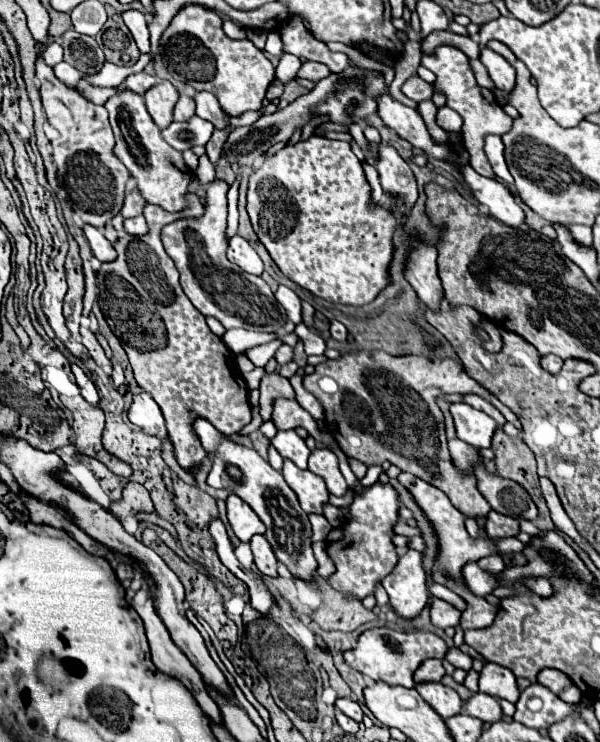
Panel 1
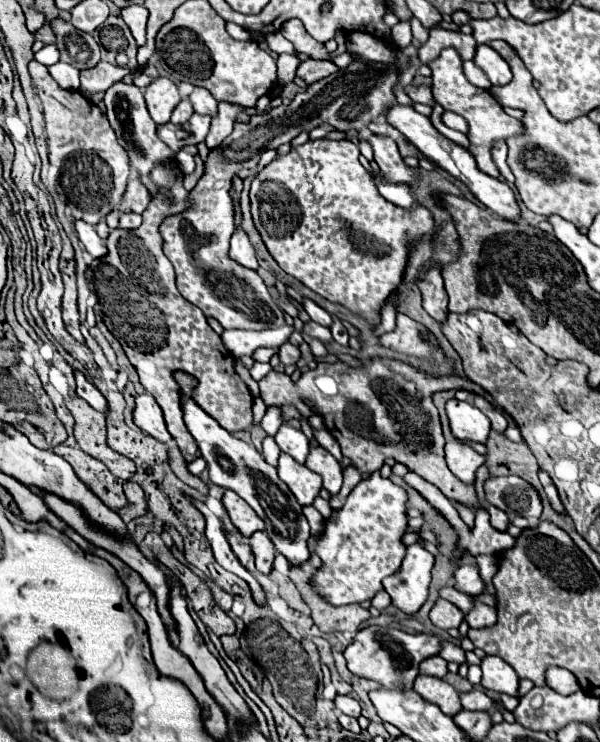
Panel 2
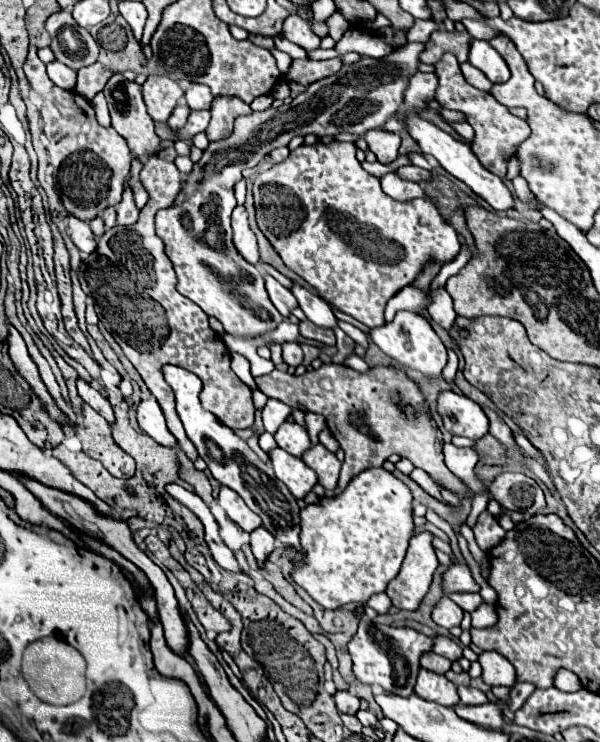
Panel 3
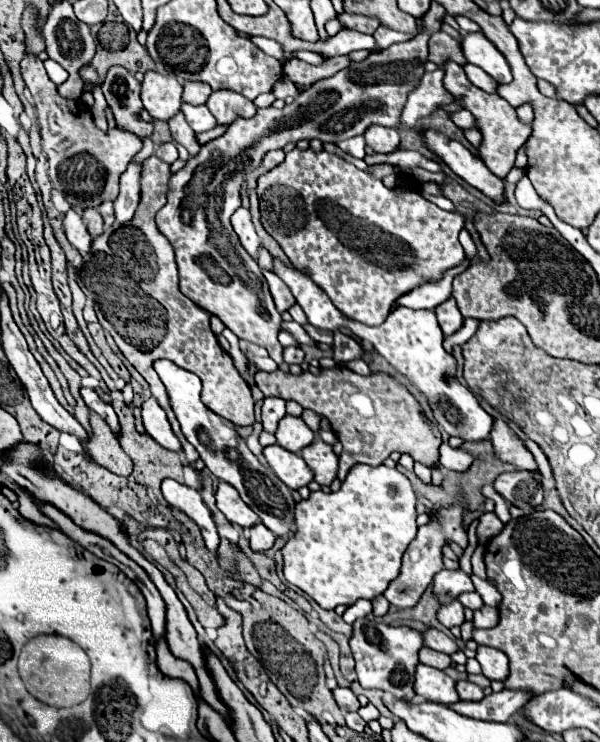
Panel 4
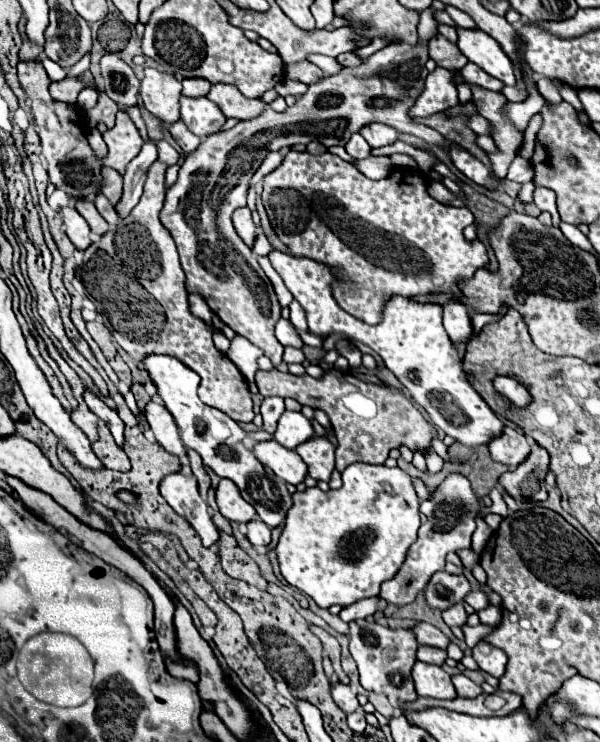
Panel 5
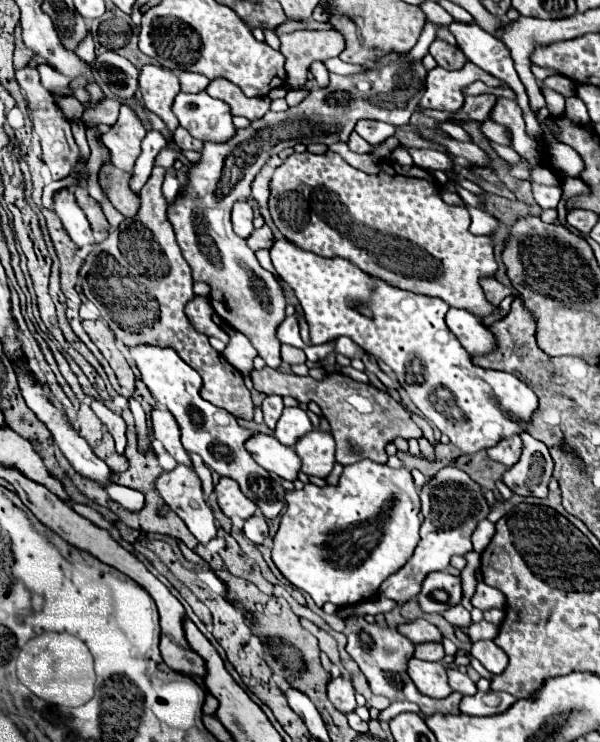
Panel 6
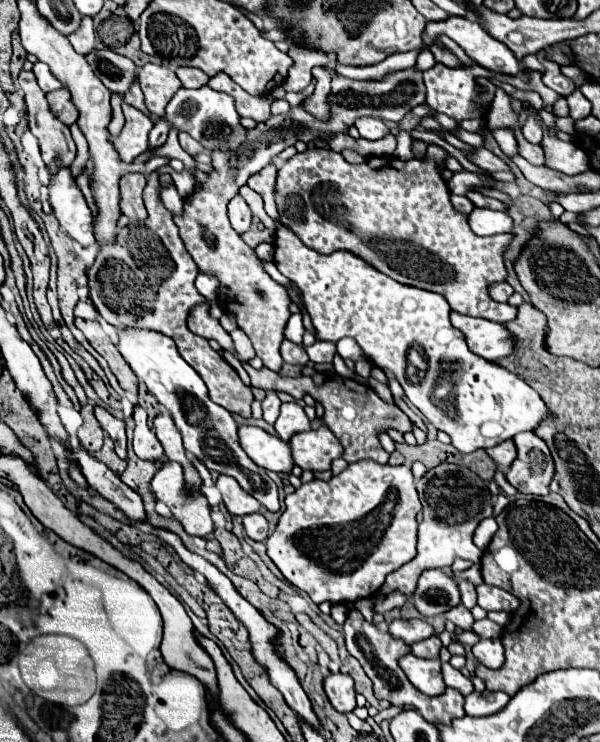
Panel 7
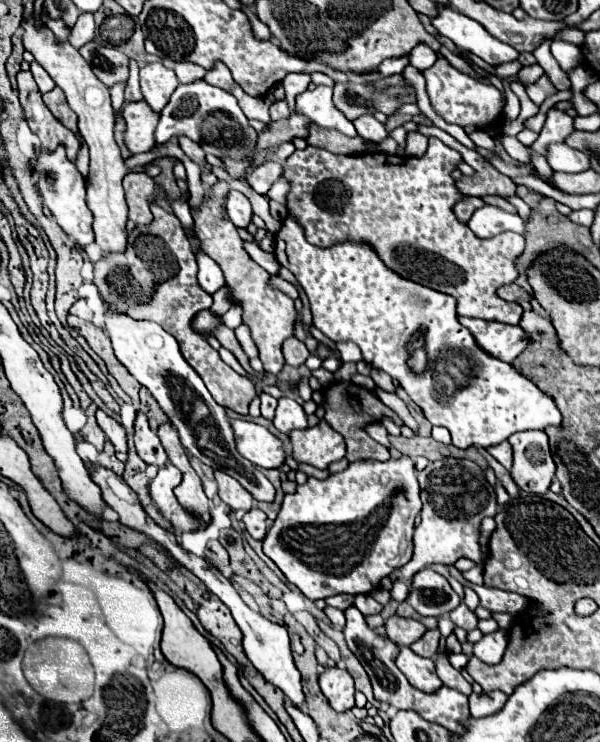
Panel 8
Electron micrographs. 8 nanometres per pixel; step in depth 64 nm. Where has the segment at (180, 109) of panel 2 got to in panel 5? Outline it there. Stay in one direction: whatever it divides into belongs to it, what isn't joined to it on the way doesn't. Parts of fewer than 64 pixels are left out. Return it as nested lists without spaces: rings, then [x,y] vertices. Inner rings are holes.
[[[182,120],[174,122],[174,126],[170,124],[170,126],[168,126],[168,132],[170,132],[170,136],[176,140],[176,144],[178,144],[184,152],[194,152],[194,150],[198,148],[198,144],[200,144],[200,138],[194,136],[194,134],[186,128],[186,124],[182,124]]]

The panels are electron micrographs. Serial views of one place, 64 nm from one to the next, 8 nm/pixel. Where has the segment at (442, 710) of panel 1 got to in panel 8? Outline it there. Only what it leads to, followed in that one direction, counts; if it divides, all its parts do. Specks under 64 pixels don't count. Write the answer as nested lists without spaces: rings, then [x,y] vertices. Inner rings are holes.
[[[400,646],[396,666],[402,670],[402,674],[414,688],[426,694],[432,694],[442,688],[442,680],[438,680],[438,674],[434,672],[434,660],[414,654],[408,646]]]

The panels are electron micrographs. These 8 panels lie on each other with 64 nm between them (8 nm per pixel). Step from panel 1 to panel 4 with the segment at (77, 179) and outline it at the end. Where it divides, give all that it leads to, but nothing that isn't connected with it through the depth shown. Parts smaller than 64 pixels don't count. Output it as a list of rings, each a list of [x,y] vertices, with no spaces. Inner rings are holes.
[[[28,56],[22,60],[22,78],[36,102],[40,134],[44,138],[44,152],[48,156],[50,180],[54,188],[62,190],[70,206],[74,206],[78,212],[98,208],[106,200],[114,202],[118,196],[118,180],[134,154],[142,148],[142,142],[134,134],[118,128],[110,128],[106,132],[94,128],[90,108],[82,100],[62,98],[56,90],[56,84],[48,78],[40,58]]]

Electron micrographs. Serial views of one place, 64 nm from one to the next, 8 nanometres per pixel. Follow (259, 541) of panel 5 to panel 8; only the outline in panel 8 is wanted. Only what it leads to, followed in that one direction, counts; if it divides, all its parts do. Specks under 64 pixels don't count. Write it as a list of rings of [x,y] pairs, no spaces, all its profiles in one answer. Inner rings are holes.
[[[258,508],[246,512],[244,518],[242,518],[242,522],[246,524],[246,532],[248,532],[252,538],[256,538],[256,540],[262,540],[262,538],[266,536],[266,532],[268,532],[268,518],[266,518],[266,514],[264,514],[262,510],[258,510]]]

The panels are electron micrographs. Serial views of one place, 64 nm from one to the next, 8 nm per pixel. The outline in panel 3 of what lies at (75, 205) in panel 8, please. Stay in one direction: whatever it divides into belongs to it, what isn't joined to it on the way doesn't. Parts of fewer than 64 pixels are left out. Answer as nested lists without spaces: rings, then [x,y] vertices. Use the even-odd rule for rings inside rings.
[[[68,216],[68,218],[66,218],[66,226],[70,228],[70,238],[74,240],[74,244],[76,244],[82,252],[86,252],[86,254],[96,252],[98,244],[96,244],[96,240],[94,240],[94,234],[92,234],[88,222],[82,222],[82,220],[74,218],[74,216]]]

